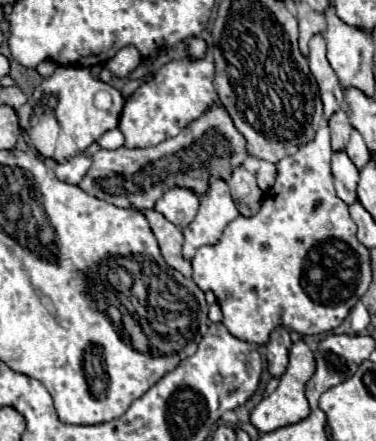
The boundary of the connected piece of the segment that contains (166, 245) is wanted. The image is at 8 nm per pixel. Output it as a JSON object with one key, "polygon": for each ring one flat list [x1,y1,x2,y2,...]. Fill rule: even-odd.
{"polygon":[[144,209,144,217,148,219,152,233,158,239,166,263,178,269,184,277,192,277,192,265,182,257,182,241,184,241,182,229,166,221,166,217,162,217,162,213,158,213,156,209]]}

